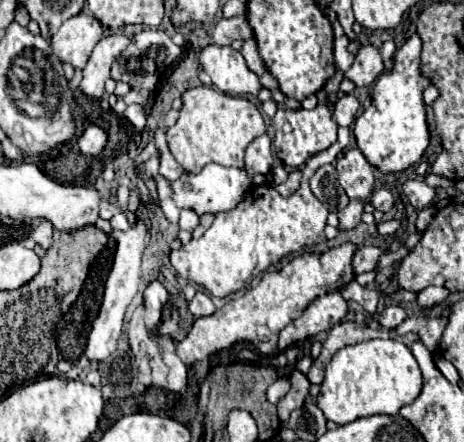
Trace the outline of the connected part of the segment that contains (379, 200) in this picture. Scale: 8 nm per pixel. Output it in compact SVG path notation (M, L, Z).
M378 189L378 191L374 191L374 193L372 193L370 203L372 203L378 211L386 213L386 211L390 211L390 209L392 209L392 205L394 205L394 197L392 197L392 193L390 193L390 191L386 191L386 189Z

